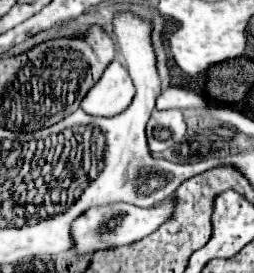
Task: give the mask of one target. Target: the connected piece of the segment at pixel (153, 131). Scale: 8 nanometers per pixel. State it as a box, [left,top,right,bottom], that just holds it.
[147,109,185,153]

